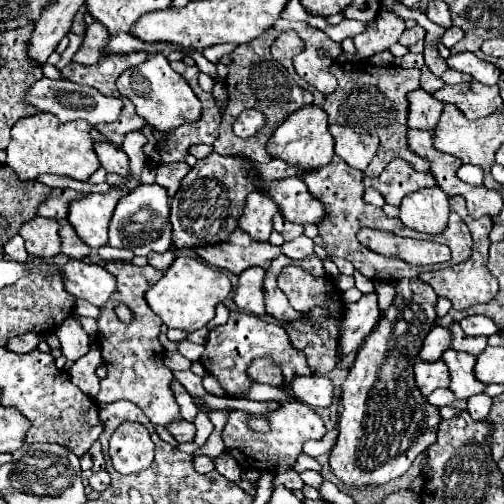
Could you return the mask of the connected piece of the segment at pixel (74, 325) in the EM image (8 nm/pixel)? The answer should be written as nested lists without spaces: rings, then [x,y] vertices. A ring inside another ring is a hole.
[[[74,312],[56,330],[56,336],[60,338],[60,344],[62,344],[62,354],[70,362],[76,362],[78,358],[88,354],[88,350],[90,350],[90,336],[84,332],[84,328],[82,328],[78,318],[80,316]]]

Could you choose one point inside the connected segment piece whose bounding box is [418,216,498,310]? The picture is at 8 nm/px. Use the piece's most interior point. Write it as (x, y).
(469, 283)

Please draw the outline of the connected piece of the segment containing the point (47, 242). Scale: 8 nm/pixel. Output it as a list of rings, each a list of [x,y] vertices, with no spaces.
[[[32,218],[30,222],[20,228],[20,236],[26,242],[26,250],[32,258],[42,258],[50,260],[56,254],[60,254],[60,222],[52,218]]]

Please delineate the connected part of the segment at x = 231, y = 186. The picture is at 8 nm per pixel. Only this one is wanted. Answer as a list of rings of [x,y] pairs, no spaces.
[[[212,152],[204,160],[198,160],[196,166],[184,176],[180,190],[170,202],[174,248],[194,250],[206,244],[220,244],[228,240],[228,236],[238,228],[246,198],[256,190],[258,180],[284,180],[296,174],[296,168],[292,168],[292,164],[284,164],[282,160],[256,164],[244,156],[220,156],[216,152]]]

